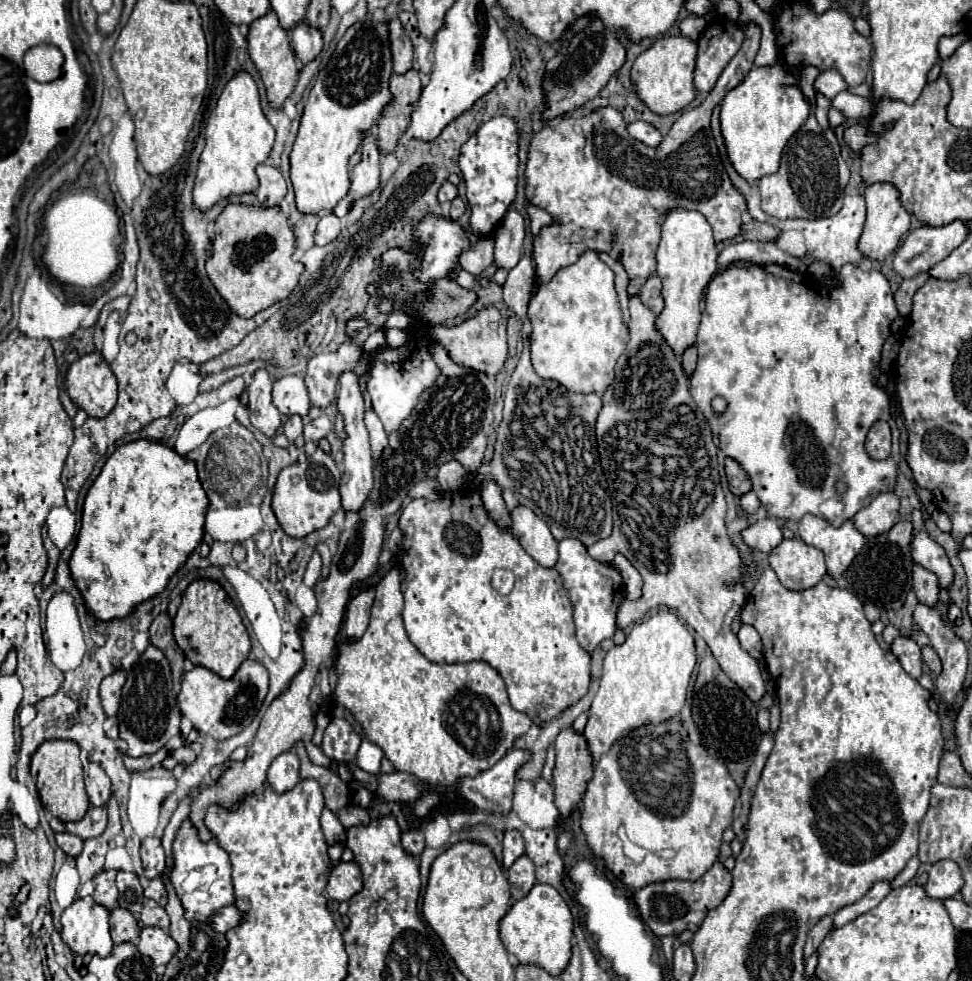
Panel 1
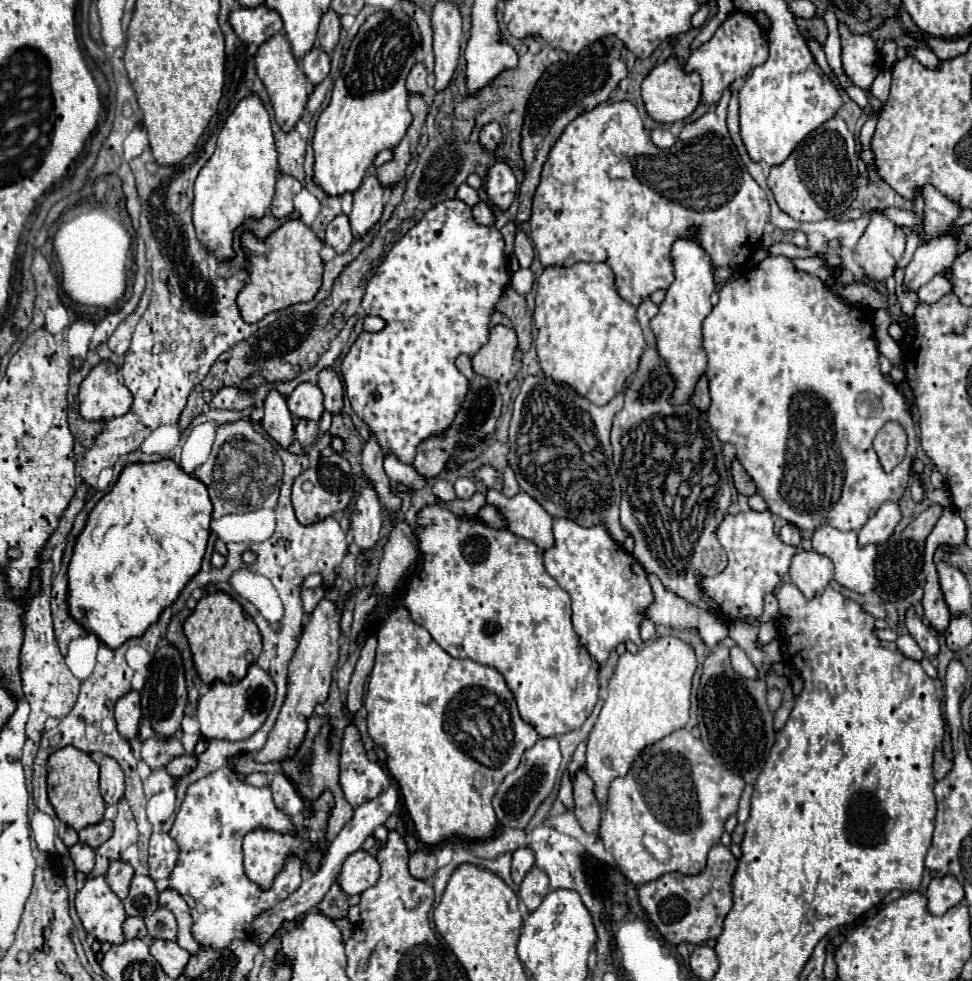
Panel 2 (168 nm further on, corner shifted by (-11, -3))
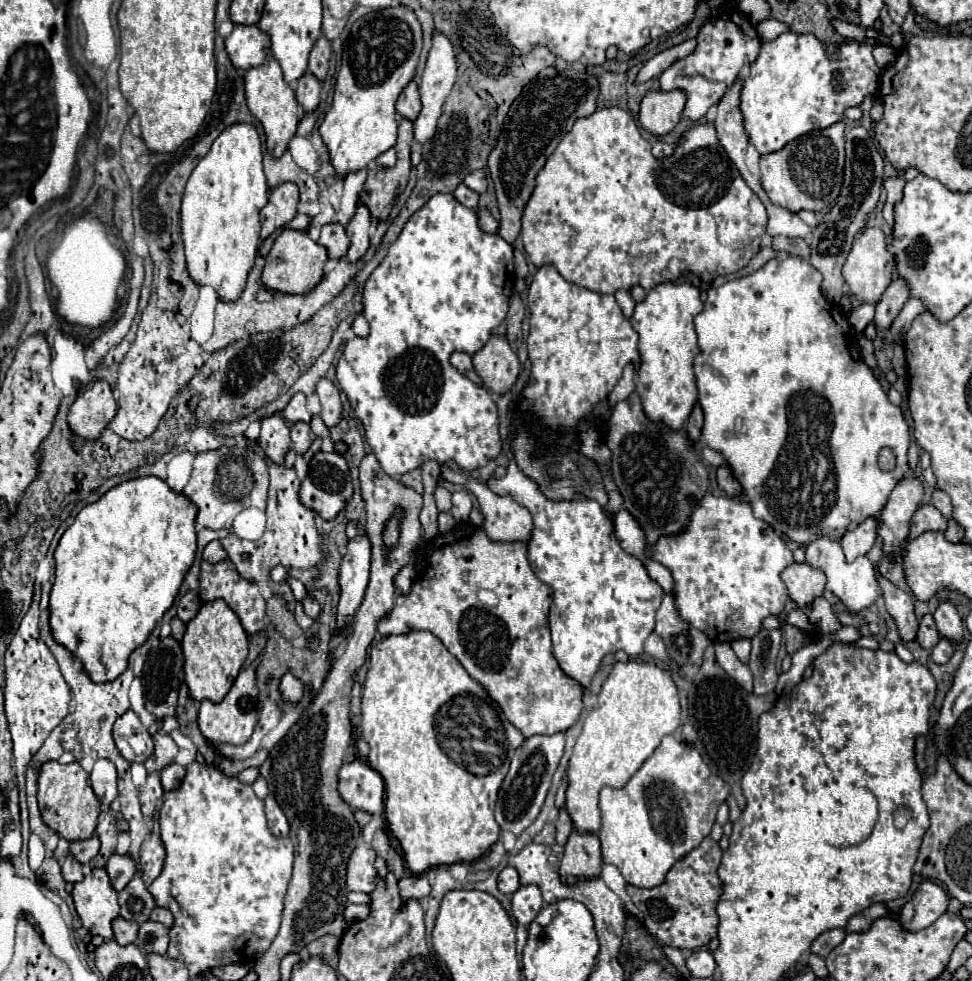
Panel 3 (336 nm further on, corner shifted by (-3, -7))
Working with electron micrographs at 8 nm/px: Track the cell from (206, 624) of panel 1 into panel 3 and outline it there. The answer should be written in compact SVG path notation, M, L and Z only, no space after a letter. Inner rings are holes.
M224 600L206 602L200 606L198 614L186 624L186 634L182 638L184 650L184 674L194 700L220 702L232 688L244 660L248 658L248 634L240 624L240 618L224 604Z

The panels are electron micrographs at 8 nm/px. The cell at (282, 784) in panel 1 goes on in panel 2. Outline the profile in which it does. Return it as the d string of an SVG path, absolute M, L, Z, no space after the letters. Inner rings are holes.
M274 774L272 782L270 782L270 788L272 788L272 796L274 796L276 808L280 808L284 814L296 816L296 814L300 814L304 810L304 800L298 796L298 792L286 780L286 776Z

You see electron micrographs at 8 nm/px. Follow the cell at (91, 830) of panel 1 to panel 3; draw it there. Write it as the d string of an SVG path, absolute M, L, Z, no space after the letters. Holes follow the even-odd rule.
M92 836L88 840L76 840L76 842L70 842L70 854L80 862L80 864L88 864L100 850L100 840L98 836Z

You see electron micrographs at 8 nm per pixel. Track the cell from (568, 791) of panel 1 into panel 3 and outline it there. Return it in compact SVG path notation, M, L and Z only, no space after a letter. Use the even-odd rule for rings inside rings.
M574 828L564 846L564 856L560 862L562 880L576 882L578 878L598 876L600 866L602 866L602 860L600 860L598 836L590 832L578 832Z

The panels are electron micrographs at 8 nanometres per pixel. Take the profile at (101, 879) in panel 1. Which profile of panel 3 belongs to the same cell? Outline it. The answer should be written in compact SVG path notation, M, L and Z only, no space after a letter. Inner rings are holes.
M114 854L110 856L108 864L106 864L106 872L110 876L110 882L112 882L112 888L116 892L120 892L134 876L136 872L136 864L130 856L120 856L120 854Z

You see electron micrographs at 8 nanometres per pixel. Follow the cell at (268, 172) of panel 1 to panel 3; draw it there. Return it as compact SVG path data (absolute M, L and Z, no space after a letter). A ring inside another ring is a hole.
M284 182L284 184L276 186L270 192L268 204L260 212L260 220L262 220L262 232L260 232L260 236L266 238L276 228L282 228L284 224L288 224L296 216L296 204L298 204L298 200L300 198L298 198L296 184Z

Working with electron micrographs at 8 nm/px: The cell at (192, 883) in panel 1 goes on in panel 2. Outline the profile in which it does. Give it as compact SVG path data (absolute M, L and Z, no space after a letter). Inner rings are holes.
M220 768L216 772L210 772L208 776L204 776L204 780L196 780L194 784L188 786L186 798L184 798L184 802L176 814L174 826L170 830L170 836L180 846L180 856L178 856L178 862L172 870L172 874L168 876L168 888L176 890L188 902L188 906L192 910L192 918L194 918L192 938L202 948L224 950L236 938L238 940L252 940L254 918L260 916L262 912L266 912L268 908L276 906L280 900L286 900L292 892L296 892L296 888L302 882L302 876L300 876L302 862L296 854L286 856L286 864L276 874L276 880L272 882L270 890L264 890L258 884L252 884L252 880L248 880L248 876L244 874L244 866L242 866L242 840L248 832L252 832L256 828L272 830L278 834L288 834L288 832L296 834L294 822L274 806L272 792L268 786L262 786L262 788L250 786L232 768Z

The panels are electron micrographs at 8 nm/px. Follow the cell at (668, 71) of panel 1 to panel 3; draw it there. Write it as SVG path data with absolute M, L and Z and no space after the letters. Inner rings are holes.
M650 90L640 104L640 126L656 136L668 134L680 120L686 104L684 90Z

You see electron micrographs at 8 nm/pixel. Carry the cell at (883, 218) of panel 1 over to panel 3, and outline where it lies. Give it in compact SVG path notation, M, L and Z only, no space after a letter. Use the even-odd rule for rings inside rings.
M866 228L862 230L856 240L854 246L846 258L844 264L844 280L850 288L850 292L860 300L860 302L878 302L882 298L882 292L888 288L888 284L892 282L892 268L894 268L894 256L888 252L888 242L886 236L880 228Z

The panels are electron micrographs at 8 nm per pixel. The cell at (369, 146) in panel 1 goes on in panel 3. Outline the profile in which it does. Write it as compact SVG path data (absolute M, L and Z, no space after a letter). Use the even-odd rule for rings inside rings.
M358 204L354 218L348 222L346 232L350 238L350 248L346 260L356 262L368 250L368 228L370 228L370 210L364 204Z

